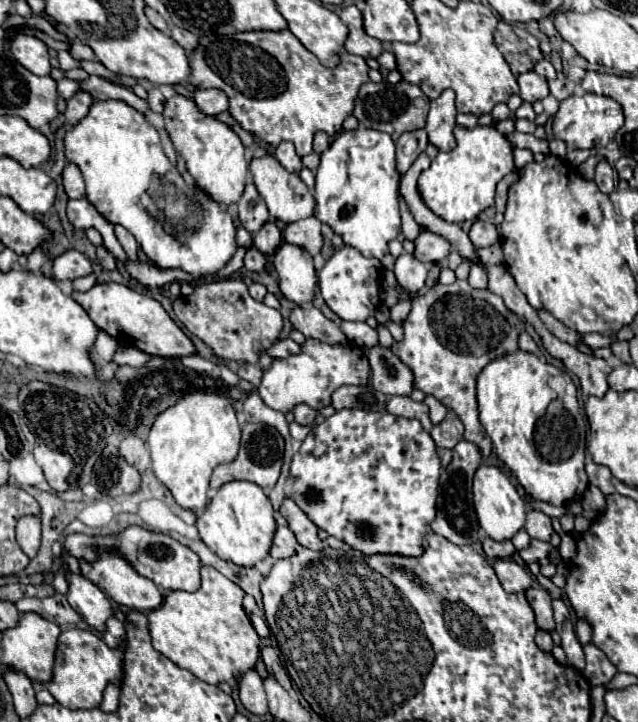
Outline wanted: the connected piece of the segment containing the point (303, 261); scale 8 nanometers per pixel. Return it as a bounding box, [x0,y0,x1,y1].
[275,242,317,304]

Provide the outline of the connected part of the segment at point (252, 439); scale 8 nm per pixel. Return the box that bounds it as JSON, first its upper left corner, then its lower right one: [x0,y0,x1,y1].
[211,424,285,496]

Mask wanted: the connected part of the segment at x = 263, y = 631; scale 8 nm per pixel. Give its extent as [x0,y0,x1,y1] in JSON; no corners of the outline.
[249,614,271,637]

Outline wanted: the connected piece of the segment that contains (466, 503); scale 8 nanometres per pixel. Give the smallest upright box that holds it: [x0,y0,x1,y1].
[431,440,483,546]

